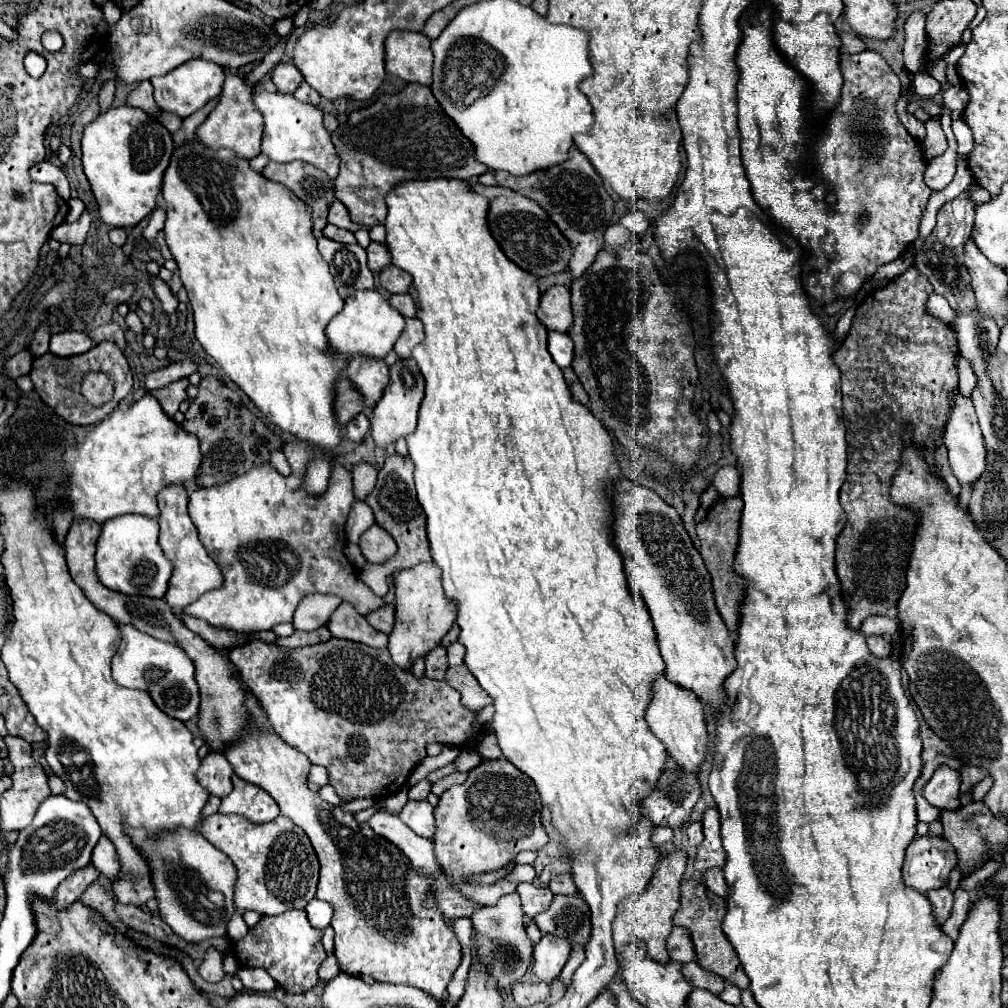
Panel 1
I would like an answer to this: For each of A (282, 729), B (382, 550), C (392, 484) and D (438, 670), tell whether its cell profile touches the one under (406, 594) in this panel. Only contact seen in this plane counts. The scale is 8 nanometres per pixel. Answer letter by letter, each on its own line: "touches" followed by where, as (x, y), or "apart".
A: touches (395, 662)
B: apart
C: touches (413, 565)
D: touches (431, 649)

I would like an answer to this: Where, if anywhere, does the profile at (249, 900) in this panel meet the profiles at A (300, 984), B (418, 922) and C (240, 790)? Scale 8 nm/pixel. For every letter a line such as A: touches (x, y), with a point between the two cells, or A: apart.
A: touches (283, 912)
B: touches (311, 846)
C: touches (247, 818)

